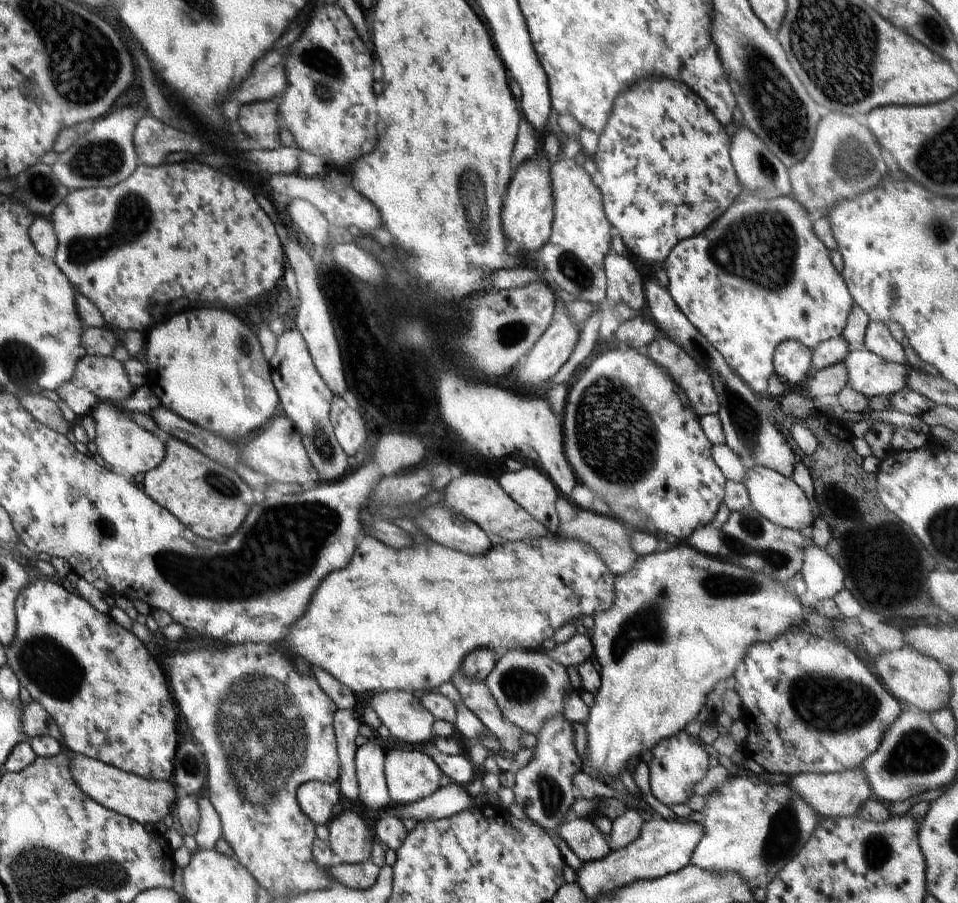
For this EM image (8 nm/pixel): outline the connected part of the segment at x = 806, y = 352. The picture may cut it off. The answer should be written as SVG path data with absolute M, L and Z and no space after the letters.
M800 341L781 342L773 352L773 369L782 381L802 384L812 371L812 355L813 350L807 349Z

